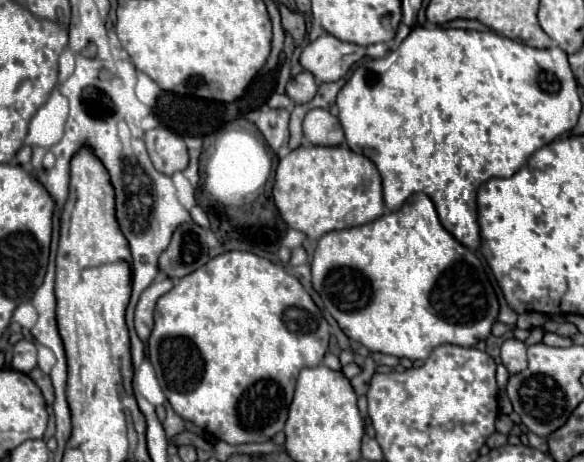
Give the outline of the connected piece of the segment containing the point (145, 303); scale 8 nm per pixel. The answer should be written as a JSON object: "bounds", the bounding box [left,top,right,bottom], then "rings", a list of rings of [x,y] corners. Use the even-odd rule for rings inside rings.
{"bounds":[135,277,173,343],"rings":[[[163,277],[161,281],[155,281],[153,285],[149,285],[141,297],[139,303],[135,307],[135,331],[139,335],[139,339],[143,343],[147,343],[151,329],[153,329],[153,311],[155,311],[155,303],[161,295],[165,295],[169,289],[173,287],[173,281],[169,281],[169,277]]]}

